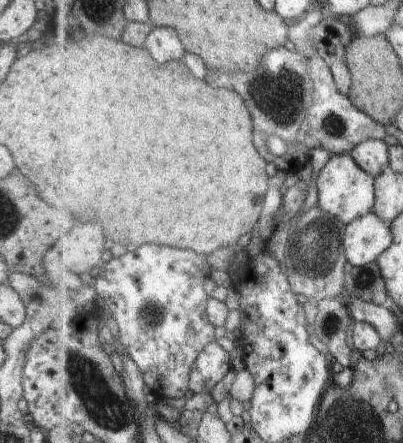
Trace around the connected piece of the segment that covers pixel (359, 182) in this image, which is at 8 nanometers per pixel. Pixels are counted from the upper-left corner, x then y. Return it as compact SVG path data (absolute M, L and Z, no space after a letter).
M352 153L334 154L318 178L320 204L347 225L376 212L379 202L378 177L364 170Z

